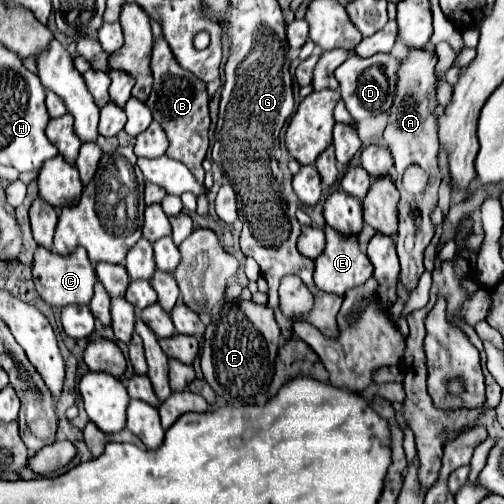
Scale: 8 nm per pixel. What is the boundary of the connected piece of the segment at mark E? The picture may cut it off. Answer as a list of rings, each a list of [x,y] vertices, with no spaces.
[[[326,226],[326,248],[324,252],[314,260],[316,268],[314,268],[314,282],[320,290],[324,292],[332,292],[332,294],[344,294],[346,290],[364,284],[364,280],[368,280],[368,276],[372,276],[372,262],[368,260],[368,256],[358,248],[358,240],[356,236],[342,236],[338,230]]]

